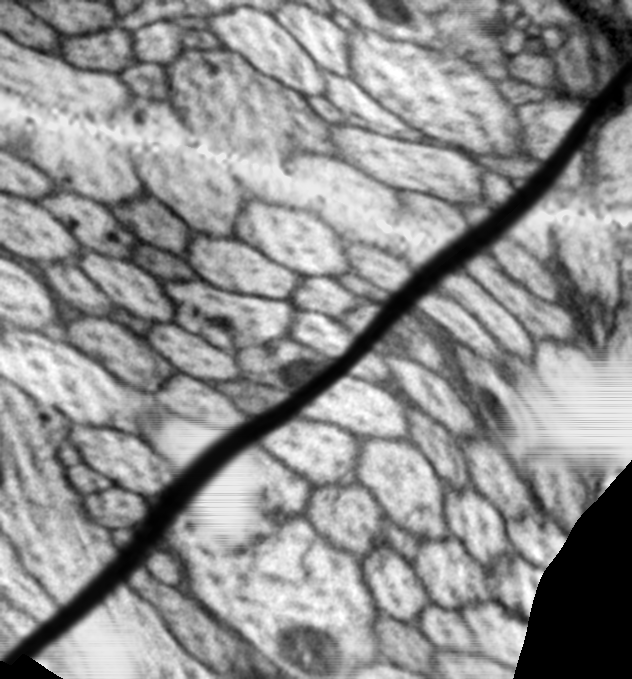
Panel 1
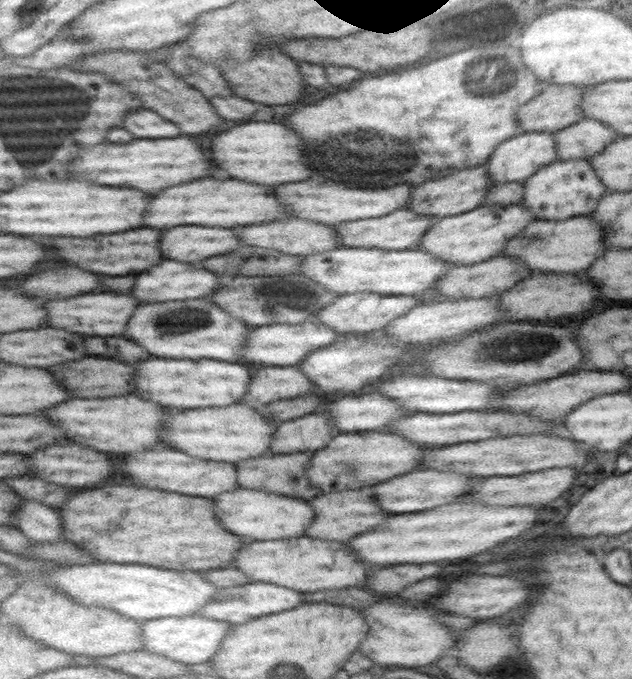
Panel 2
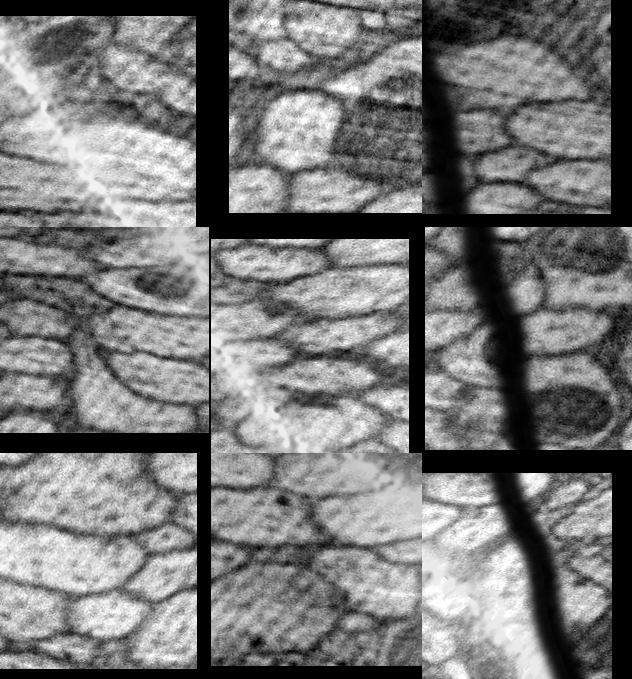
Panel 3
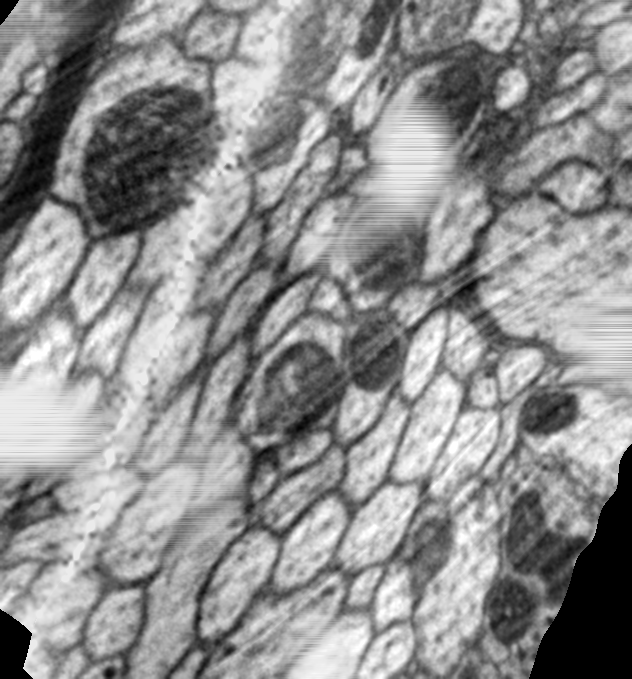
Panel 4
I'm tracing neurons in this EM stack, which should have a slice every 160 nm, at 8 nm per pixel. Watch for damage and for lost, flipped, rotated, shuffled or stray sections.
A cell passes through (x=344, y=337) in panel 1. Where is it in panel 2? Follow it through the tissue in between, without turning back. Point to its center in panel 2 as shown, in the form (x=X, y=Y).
(x=283, y=345)

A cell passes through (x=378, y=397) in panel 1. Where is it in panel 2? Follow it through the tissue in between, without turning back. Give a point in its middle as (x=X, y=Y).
(x=348, y=270)

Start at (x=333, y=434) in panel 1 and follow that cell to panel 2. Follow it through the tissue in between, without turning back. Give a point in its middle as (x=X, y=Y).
(x=402, y=229)

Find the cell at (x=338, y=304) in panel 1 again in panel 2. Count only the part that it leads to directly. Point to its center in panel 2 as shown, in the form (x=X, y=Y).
(x=272, y=384)

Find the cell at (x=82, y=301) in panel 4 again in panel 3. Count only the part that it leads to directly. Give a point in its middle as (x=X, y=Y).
(x=330, y=192)

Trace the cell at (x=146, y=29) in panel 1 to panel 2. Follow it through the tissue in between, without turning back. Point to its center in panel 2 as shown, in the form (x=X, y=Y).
(x=37, y=523)

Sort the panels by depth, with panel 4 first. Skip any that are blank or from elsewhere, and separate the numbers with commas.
4, 3, 2, 1

